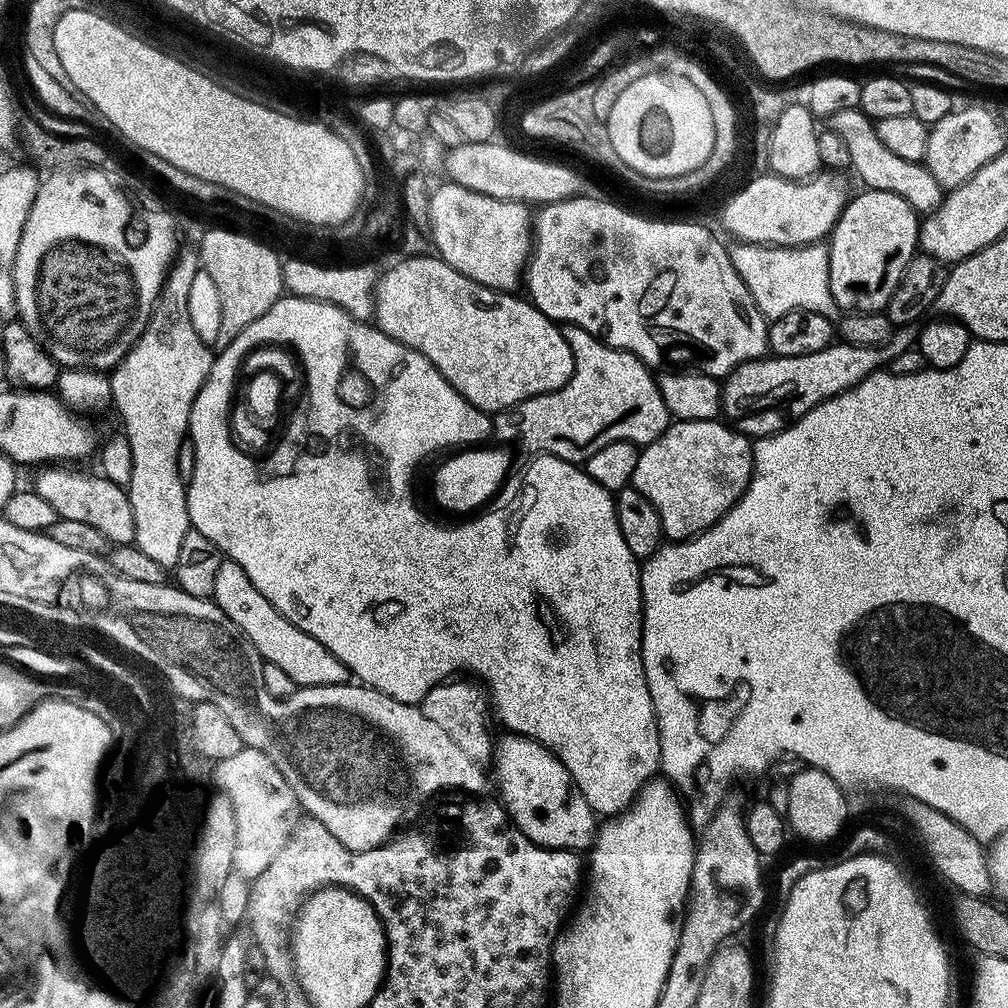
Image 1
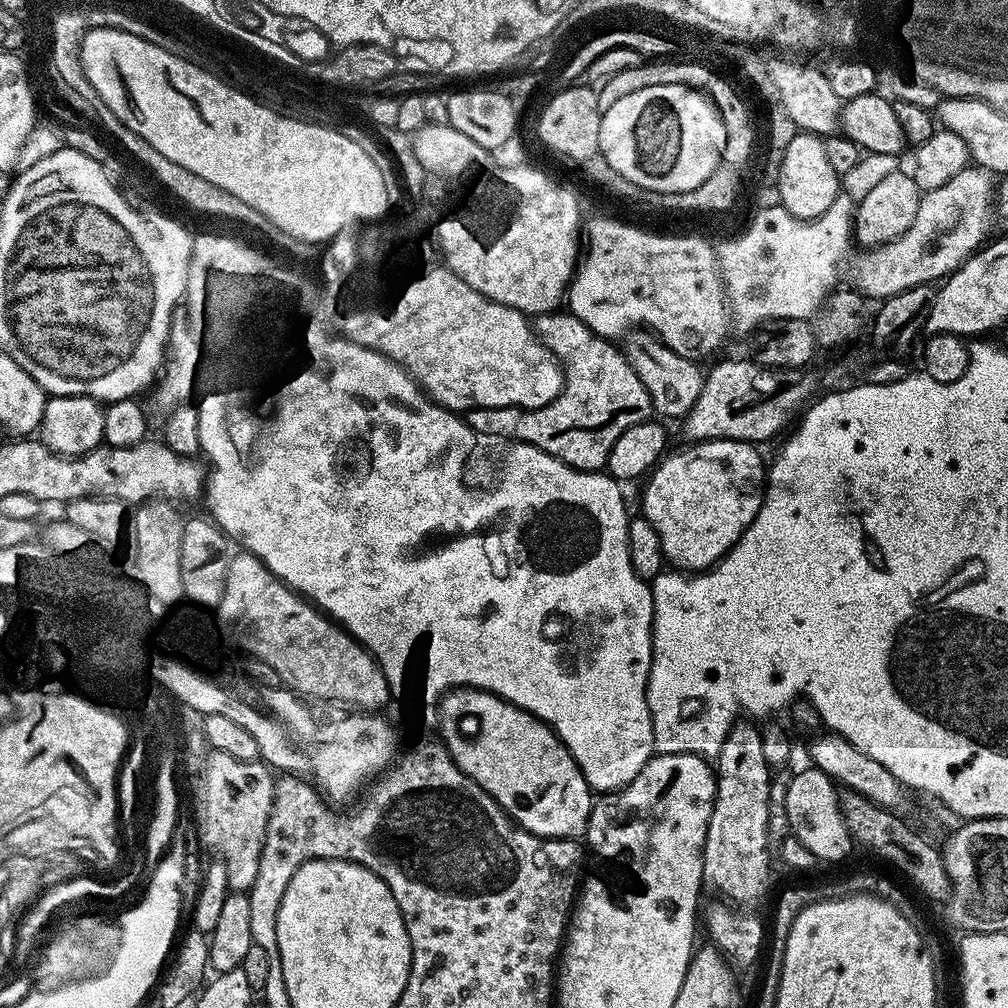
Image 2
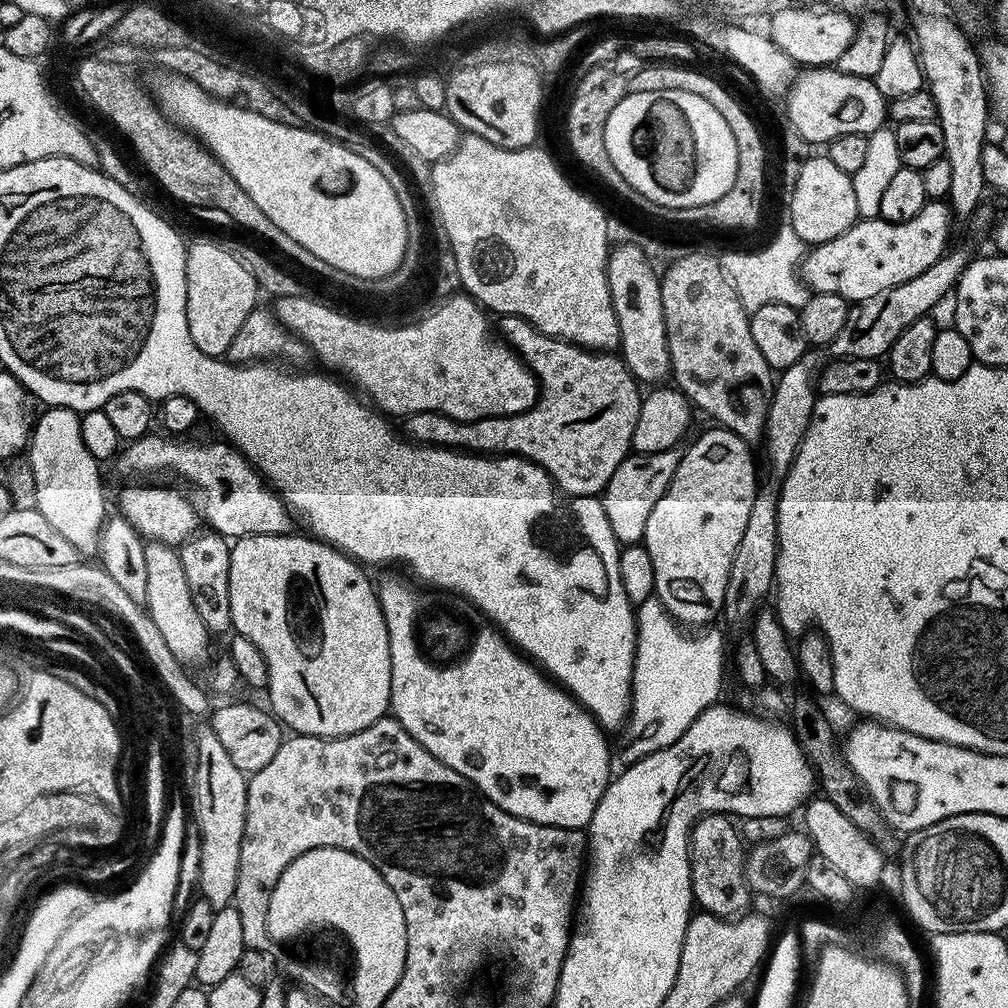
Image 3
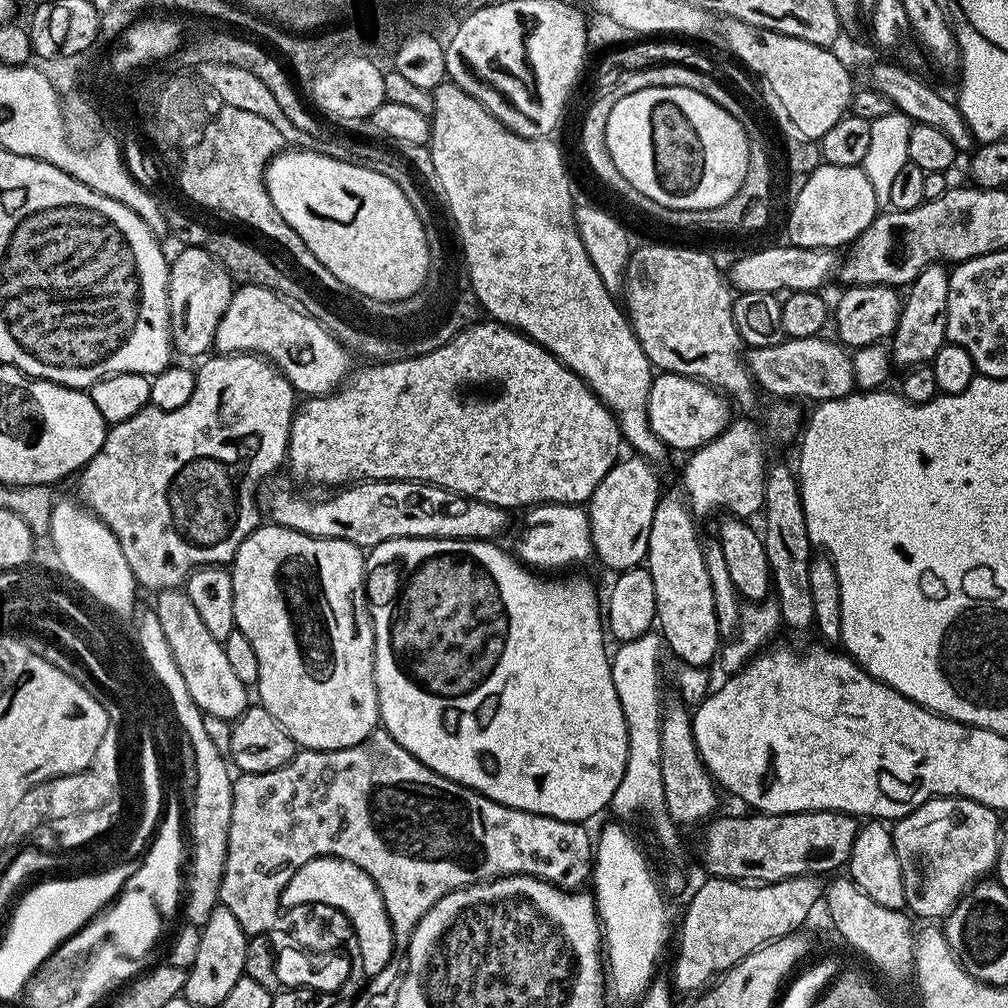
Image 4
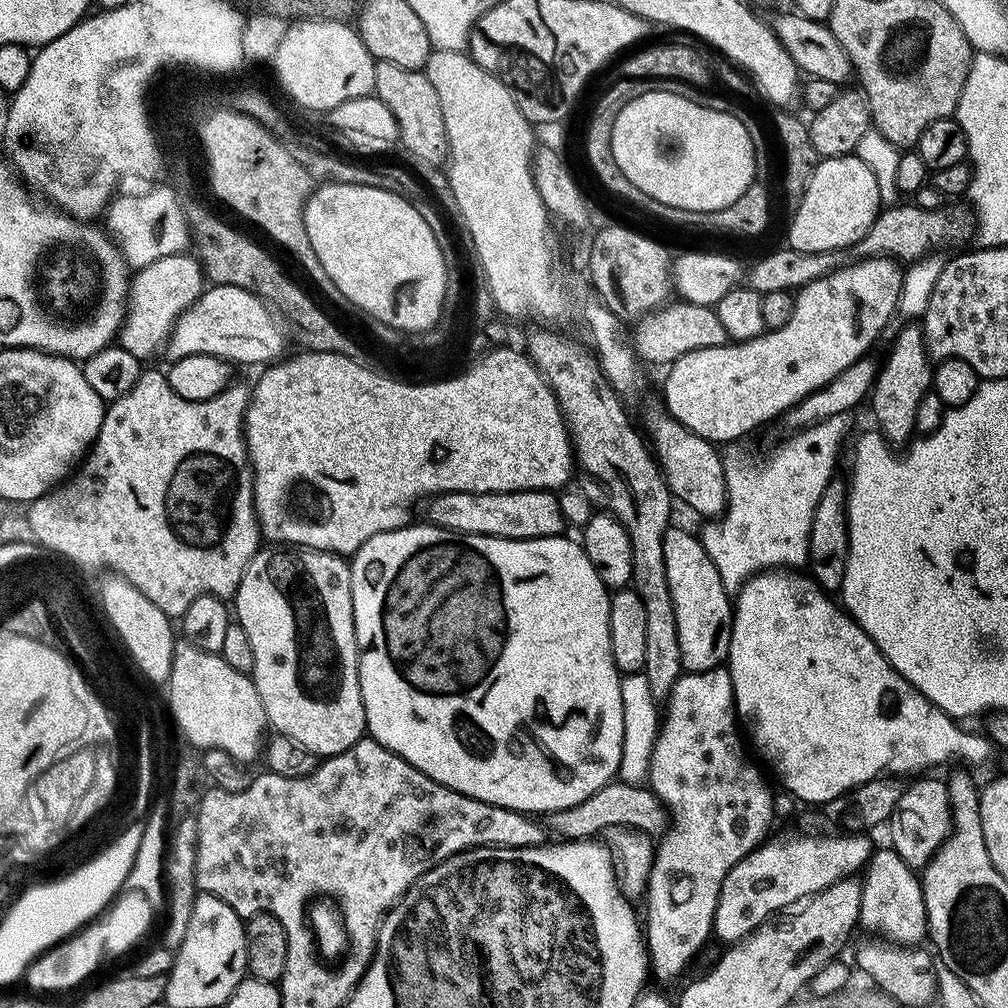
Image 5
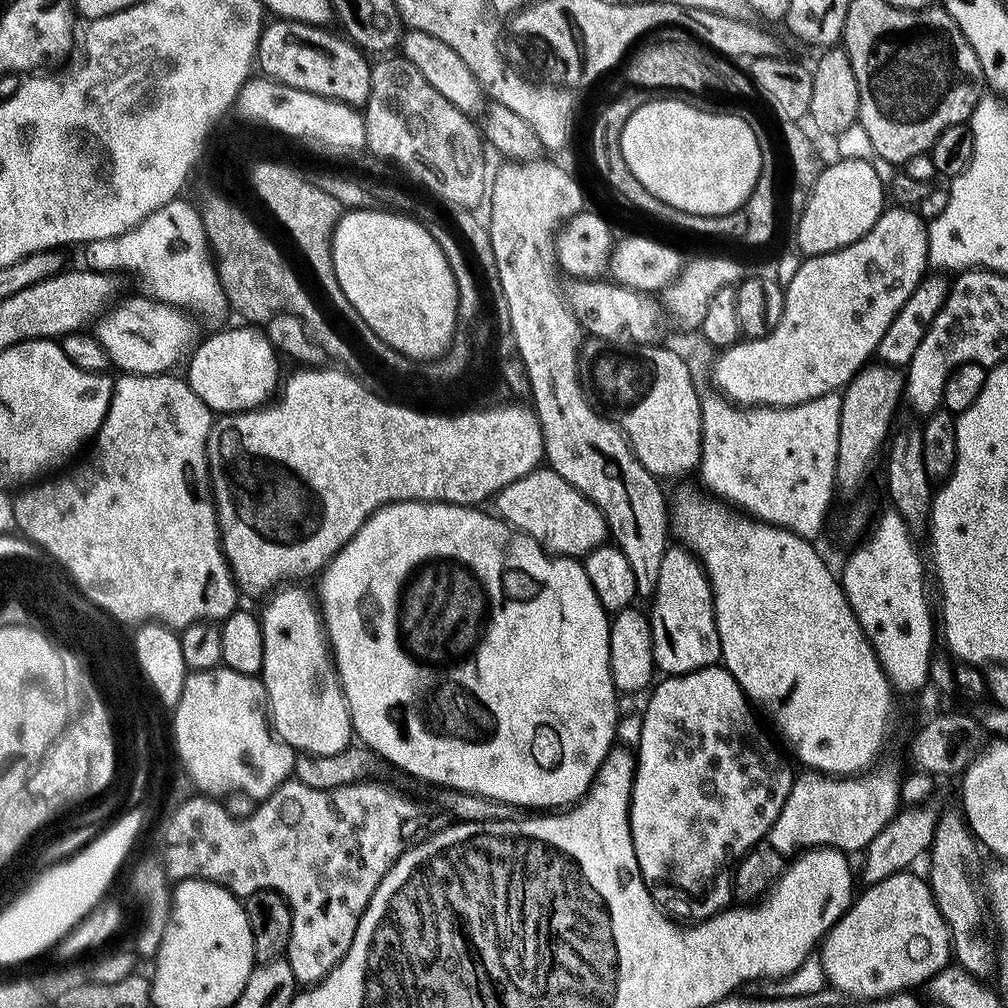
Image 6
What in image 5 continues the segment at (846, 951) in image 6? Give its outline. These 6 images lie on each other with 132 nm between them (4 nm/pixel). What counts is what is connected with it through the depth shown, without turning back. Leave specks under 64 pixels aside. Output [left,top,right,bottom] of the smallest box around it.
[859,846,928,946]

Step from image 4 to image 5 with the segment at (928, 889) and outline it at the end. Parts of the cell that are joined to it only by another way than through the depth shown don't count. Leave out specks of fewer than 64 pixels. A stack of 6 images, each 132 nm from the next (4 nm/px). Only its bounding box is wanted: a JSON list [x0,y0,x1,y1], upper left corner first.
[886,777,952,870]

